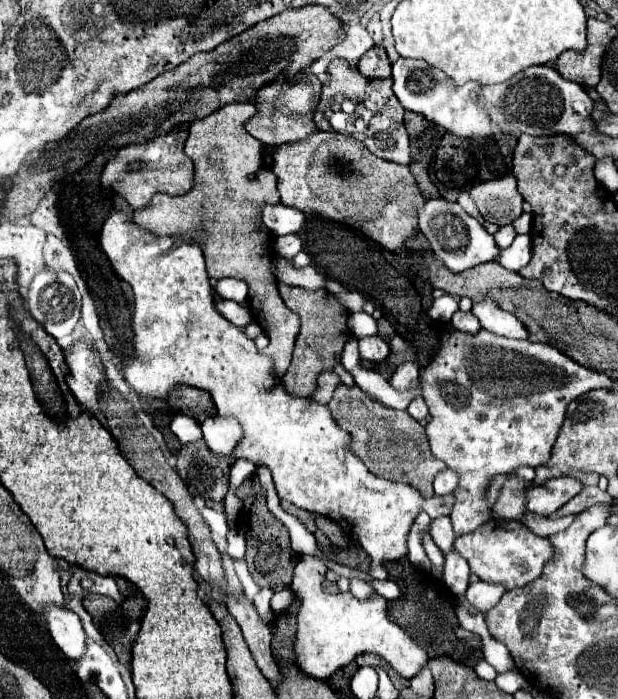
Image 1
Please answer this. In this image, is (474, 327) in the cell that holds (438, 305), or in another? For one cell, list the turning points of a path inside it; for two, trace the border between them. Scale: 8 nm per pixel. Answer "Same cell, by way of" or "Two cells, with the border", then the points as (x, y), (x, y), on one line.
Two cells, with the border (449, 325), (449, 322), (452, 320), (452, 317), (454, 316), (454, 313), (456, 313), (457, 310), (459, 310)

